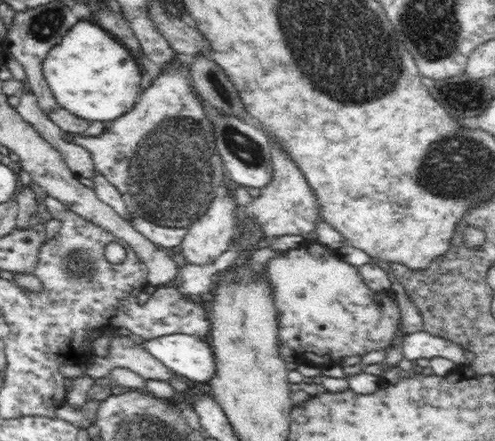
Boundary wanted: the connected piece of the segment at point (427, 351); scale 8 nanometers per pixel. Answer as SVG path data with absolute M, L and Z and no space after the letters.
M426 330L405 335L402 343L399 345L405 360L430 360L434 357L442 357L456 365L467 365L471 363L473 358L457 343L450 342L450 340L442 337L433 336Z

